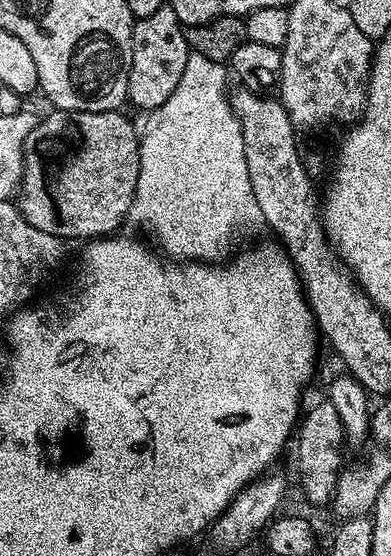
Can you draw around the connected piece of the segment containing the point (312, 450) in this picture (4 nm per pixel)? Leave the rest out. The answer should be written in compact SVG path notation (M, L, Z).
M322 400L322 402L316 402L313 404L312 407L309 408L309 410L307 407L307 409L305 409L303 411L302 417L299 419L299 422L298 422L298 427L296 430L296 437L294 440L294 446L295 446L295 442L296 442L296 462L298 464L298 476L300 478L300 486L302 488L302 492L303 492L305 498L314 504L327 505L328 503L331 503L333 495L336 494L337 480L339 478L339 472L344 464L344 463L342 463L341 452L343 449L345 450L345 448L346 448L346 439L344 436L344 428L342 426L342 420L339 419L337 409L334 408L334 405L332 405L332 403L330 401Z

